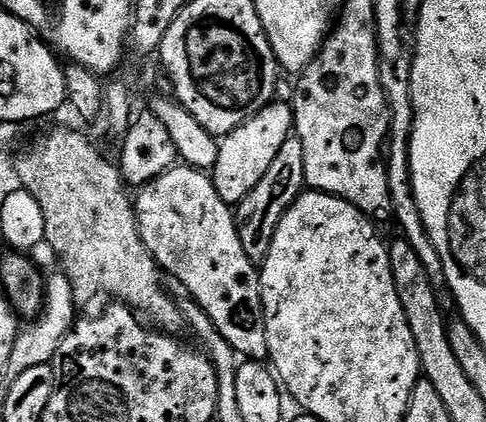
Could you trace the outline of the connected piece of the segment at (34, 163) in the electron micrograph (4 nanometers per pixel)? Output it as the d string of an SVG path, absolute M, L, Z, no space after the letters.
M54 130L40 135L22 155L17 155L16 165L21 189L36 196L36 204L40 204L40 212L44 212L45 245L51 246L62 261L60 268L72 284L75 303L90 302L97 294L111 294L114 297L111 299L145 316L161 333L181 335L184 323L178 302L170 299L162 287L163 271L140 236L134 202L131 195L130 198L126 195L128 187L117 165L108 162L78 130Z

